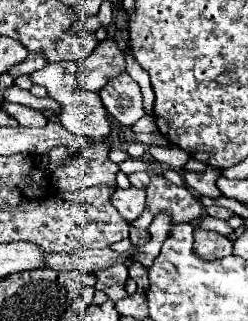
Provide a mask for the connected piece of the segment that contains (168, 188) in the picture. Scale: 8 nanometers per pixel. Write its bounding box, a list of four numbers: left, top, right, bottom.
[146,176,206,234]

